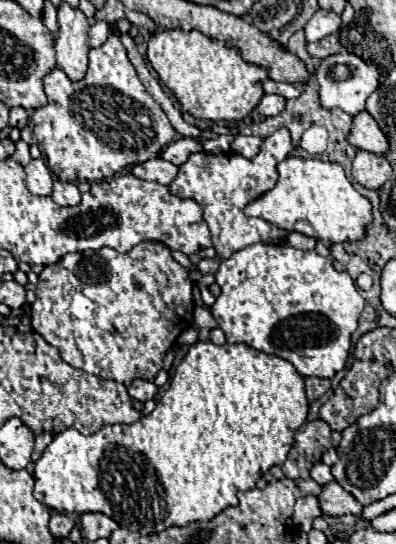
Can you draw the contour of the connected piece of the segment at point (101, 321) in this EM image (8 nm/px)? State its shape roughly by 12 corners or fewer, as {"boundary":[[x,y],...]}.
{"boundary":[[158,242],[40,272],[32,330],[64,362],[154,380],[192,326]]}

